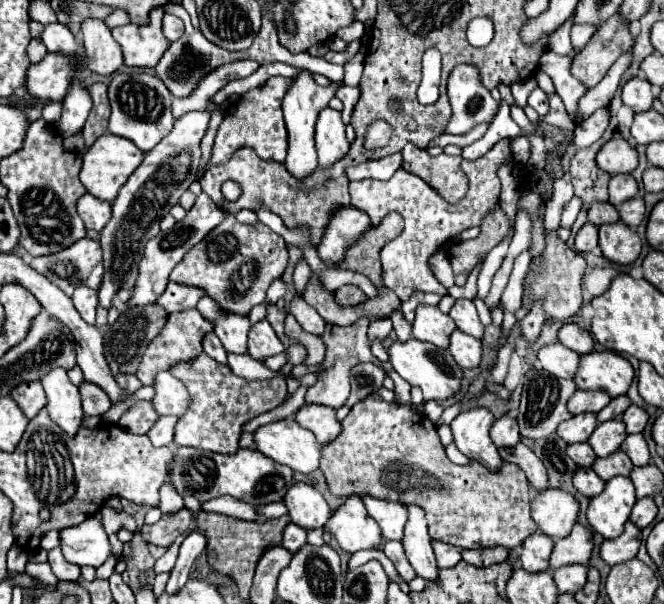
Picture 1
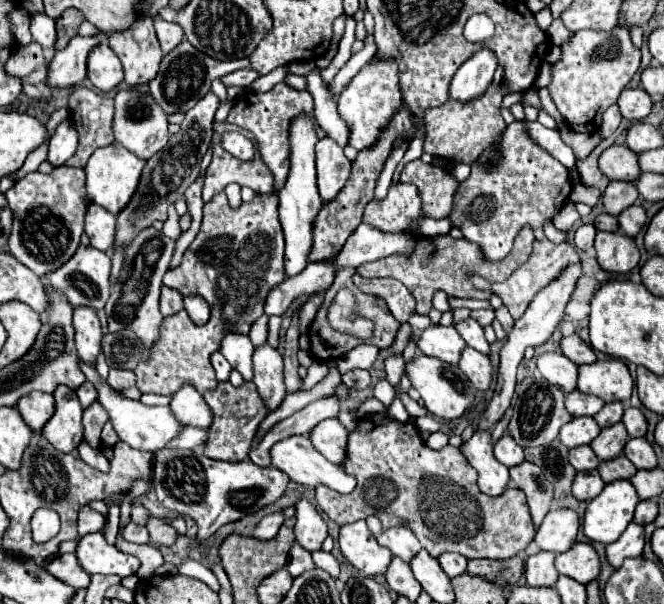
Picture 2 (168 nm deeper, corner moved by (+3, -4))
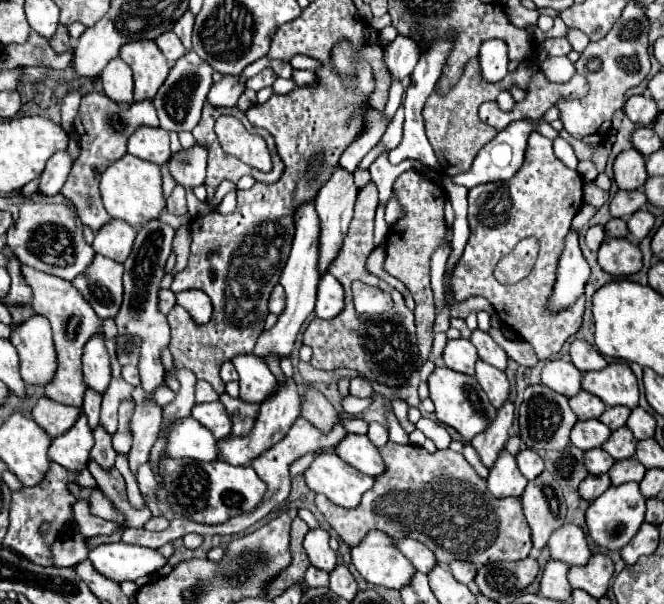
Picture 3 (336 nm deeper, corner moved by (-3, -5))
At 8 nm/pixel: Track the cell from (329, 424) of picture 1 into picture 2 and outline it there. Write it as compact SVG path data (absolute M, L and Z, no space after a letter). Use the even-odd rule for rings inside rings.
M326 419L310 431L310 441L312 445L332 463L340 465L346 455L346 439L348 431L342 427L338 419Z

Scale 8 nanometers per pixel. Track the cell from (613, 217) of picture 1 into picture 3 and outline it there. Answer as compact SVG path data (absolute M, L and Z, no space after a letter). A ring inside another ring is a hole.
M612 218L612 220L606 224L606 236L610 236L610 238L626 238L626 236L628 236L626 220L622 220L622 218Z

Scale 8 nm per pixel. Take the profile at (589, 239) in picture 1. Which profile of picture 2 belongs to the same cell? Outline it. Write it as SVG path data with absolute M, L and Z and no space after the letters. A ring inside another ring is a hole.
M582 225L574 233L574 243L580 251L586 251L594 245L594 237L596 237L596 229L592 225Z

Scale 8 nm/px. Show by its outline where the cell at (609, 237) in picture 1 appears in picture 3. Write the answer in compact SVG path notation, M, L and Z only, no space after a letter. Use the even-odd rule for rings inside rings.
M606 238L598 250L598 264L612 276L630 276L642 268L642 252L626 238Z

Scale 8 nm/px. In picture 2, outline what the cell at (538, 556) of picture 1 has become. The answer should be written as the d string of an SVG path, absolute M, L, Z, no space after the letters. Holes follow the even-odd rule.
M540 551L530 555L524 565L526 583L532 587L552 587L558 579L558 571L554 567L554 553Z

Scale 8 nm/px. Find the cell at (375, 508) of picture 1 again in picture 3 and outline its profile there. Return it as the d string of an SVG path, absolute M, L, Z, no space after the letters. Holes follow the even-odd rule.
M402 538L402 540L394 540L396 546L400 548L400 552L416 566L418 572L424 572L428 574L438 562L434 558L434 554L424 546L420 544L418 540L412 540L412 538Z

